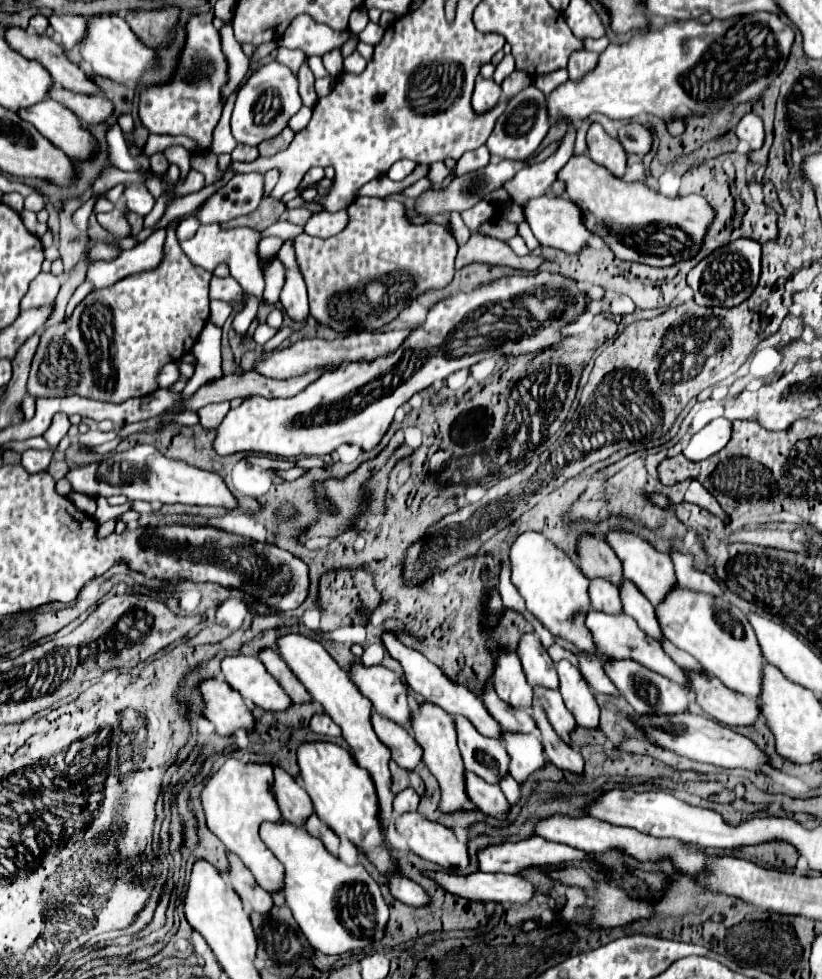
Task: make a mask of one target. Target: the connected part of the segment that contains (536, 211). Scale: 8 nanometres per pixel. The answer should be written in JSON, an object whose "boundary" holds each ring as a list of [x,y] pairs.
{"boundary":[[[544,194],[540,198],[532,198],[524,204],[524,220],[530,224],[530,230],[534,232],[534,236],[538,238],[540,244],[544,246],[554,246],[560,248],[564,252],[578,252],[584,248],[586,238],[592,236],[584,222],[582,222],[582,212],[580,208],[570,202],[566,196],[550,196]]]}

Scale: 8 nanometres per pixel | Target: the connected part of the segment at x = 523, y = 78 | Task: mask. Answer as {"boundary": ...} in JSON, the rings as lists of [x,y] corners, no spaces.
{"boundary":[[[514,70],[500,86],[502,86],[502,92],[510,98],[530,84],[532,84],[532,78],[528,78],[528,74],[524,74],[524,70]]]}

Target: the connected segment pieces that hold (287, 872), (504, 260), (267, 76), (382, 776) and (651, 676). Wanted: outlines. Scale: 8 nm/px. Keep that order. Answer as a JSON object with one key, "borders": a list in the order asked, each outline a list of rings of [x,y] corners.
{"borders":[[[[286,820],[262,822],[260,838],[284,866],[282,894],[296,924],[314,950],[336,956],[356,948],[366,948],[384,936],[388,906],[378,882],[362,864],[344,864],[324,848],[322,840]]],[[[472,234],[470,240],[458,248],[456,270],[460,270],[462,266],[466,266],[470,262],[486,262],[486,264],[494,264],[494,266],[500,264],[500,266],[510,266],[510,268],[534,272],[544,264],[544,258],[534,256],[534,254],[520,258],[512,252],[512,248],[506,242],[490,238],[490,236]]],[[[272,60],[272,62],[264,64],[260,70],[256,70],[248,78],[248,82],[240,88],[240,92],[236,96],[236,106],[232,112],[232,122],[230,122],[232,136],[240,144],[258,146],[260,142],[280,134],[280,130],[284,130],[288,126],[288,120],[300,108],[302,108],[302,100],[298,94],[296,74],[288,66]]],[[[284,634],[284,636],[278,636],[278,640],[276,640],[276,652],[288,664],[288,668],[294,672],[294,676],[306,686],[308,694],[314,700],[318,700],[324,706],[324,710],[334,718],[334,722],[342,728],[342,738],[348,742],[354,762],[360,768],[370,772],[374,786],[376,786],[376,794],[378,794],[380,828],[388,830],[388,824],[394,818],[394,812],[392,812],[394,794],[390,790],[392,776],[388,770],[390,750],[376,738],[376,734],[372,730],[372,724],[370,724],[372,702],[358,692],[358,688],[350,682],[348,674],[332,660],[332,656],[324,650],[324,646],[318,640],[302,636],[302,634]]],[[[610,660],[604,664],[606,676],[614,682],[618,692],[632,704],[636,714],[674,714],[674,712],[686,712],[688,706],[688,694],[684,688],[676,686],[676,682],[664,678],[662,674],[656,674],[638,662],[632,660]]]]}

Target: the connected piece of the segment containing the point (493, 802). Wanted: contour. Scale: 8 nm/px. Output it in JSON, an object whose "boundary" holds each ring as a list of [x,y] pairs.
{"boundary":[[[470,770],[464,772],[464,790],[468,798],[484,812],[498,820],[506,820],[508,812],[508,800],[504,798],[498,784],[488,784],[482,778],[476,778],[476,774],[470,774]]]}

